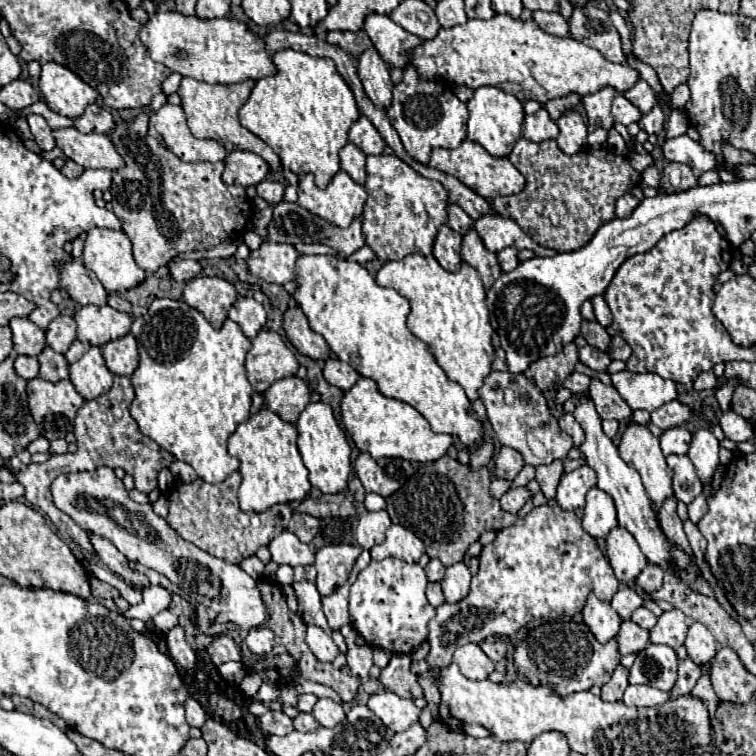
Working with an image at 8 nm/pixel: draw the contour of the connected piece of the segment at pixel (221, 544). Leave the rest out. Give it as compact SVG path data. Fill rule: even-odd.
M232 472L220 484L208 484L204 480L196 480L194 484L176 482L170 490L170 512L166 516L168 524L184 540L232 564L238 564L242 558L256 554L258 546L268 544L288 526L292 510L286 504L276 504L268 508L268 512L242 512L238 506L240 482L240 472Z

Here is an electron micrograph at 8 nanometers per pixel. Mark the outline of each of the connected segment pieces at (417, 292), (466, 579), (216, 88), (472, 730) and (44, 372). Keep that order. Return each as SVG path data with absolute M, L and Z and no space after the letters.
M410 254L402 260L384 264L376 274L376 282L394 288L410 300L410 332L430 346L446 376L464 388L470 402L478 400L478 390L484 384L484 378L492 372L494 328L490 326L486 308L486 288L480 282L476 268L462 262L458 272L446 272L434 256Z
M456 562L456 564L448 566L446 576L440 582L442 590L444 590L444 596L446 596L446 602L462 600L470 590L470 580L472 580L470 568L464 562Z
M184 76L178 88L178 94L182 98L182 110L186 112L186 118L188 118L188 128L196 138L218 140L228 152L232 150L254 152L262 156L272 170L280 170L280 160L274 154L274 150L266 142L262 142L258 136L254 136L250 130L240 126L238 122L238 110L248 100L252 88L254 88L254 80L244 80L236 84L206 84Z
M464 724L462 726L462 730L468 734L468 736L474 736L474 738L482 738L482 736L492 736L492 732L486 728L486 726L482 726L482 724Z
M44 348L42 354L38 356L40 362L40 378L48 380L48 382L58 382L58 380L66 380L68 378L68 360L64 358L64 354L54 352L52 348Z

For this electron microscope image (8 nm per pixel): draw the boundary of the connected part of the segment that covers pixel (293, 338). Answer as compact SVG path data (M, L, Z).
M290 308L284 314L284 330L286 330L290 344L300 354L304 354L312 360L318 360L318 362L326 362L330 358L330 348L328 348L326 340L320 334L310 330L308 320L300 308Z

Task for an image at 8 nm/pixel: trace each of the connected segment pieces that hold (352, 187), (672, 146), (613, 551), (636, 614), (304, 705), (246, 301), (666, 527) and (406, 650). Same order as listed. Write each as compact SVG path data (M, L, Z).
M340 170L324 190L314 184L312 174L306 174L298 186L298 204L340 228L348 228L350 222L362 214L366 200L366 188L354 182L344 170Z
M682 134L682 136L676 136L676 138L668 138L666 144L662 146L662 152L664 152L666 160L670 160L670 162L688 164L692 168L694 176L716 168L714 154L706 152L698 142L690 140L688 134Z
M616 526L610 530L606 538L606 554L610 558L616 578L624 584L630 584L632 580L636 580L636 576L648 562L636 538L632 538L632 534L622 526Z
M640 606L638 610L634 610L634 612L632 612L632 622L636 622L638 626L642 626L642 628L650 630L650 628L656 624L656 616L654 616L648 608Z
M300 694L300 696L298 696L298 704L296 704L296 708L298 708L300 712L312 712L316 700L318 700L318 698L316 698L314 694Z
M238 296L236 304L228 312L228 318L234 320L242 328L242 332L252 340L266 324L266 310L254 298Z
M666 498L664 504L660 506L660 512L658 512L658 518L660 518L660 526L664 530L664 534L682 550L686 550L688 554L692 554L690 550L690 544L688 544L688 538L682 530L682 520L678 518L676 514L676 500L674 498Z
M398 558L372 560L350 586L350 620L354 630L370 648L382 648L392 654L412 654L428 638L428 622L436 608L426 600L426 574L420 564L408 564Z

